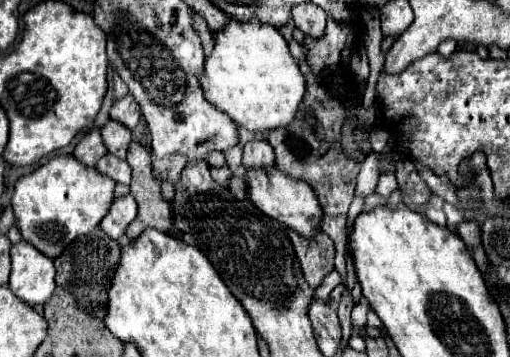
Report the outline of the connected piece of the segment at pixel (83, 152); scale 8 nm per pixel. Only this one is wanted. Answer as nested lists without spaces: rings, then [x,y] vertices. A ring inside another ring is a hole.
[[[92,129],[90,133],[86,133],[86,137],[74,147],[74,157],[90,167],[94,167],[98,163],[98,159],[104,157],[106,153],[108,153],[108,149],[106,149],[98,129]]]

